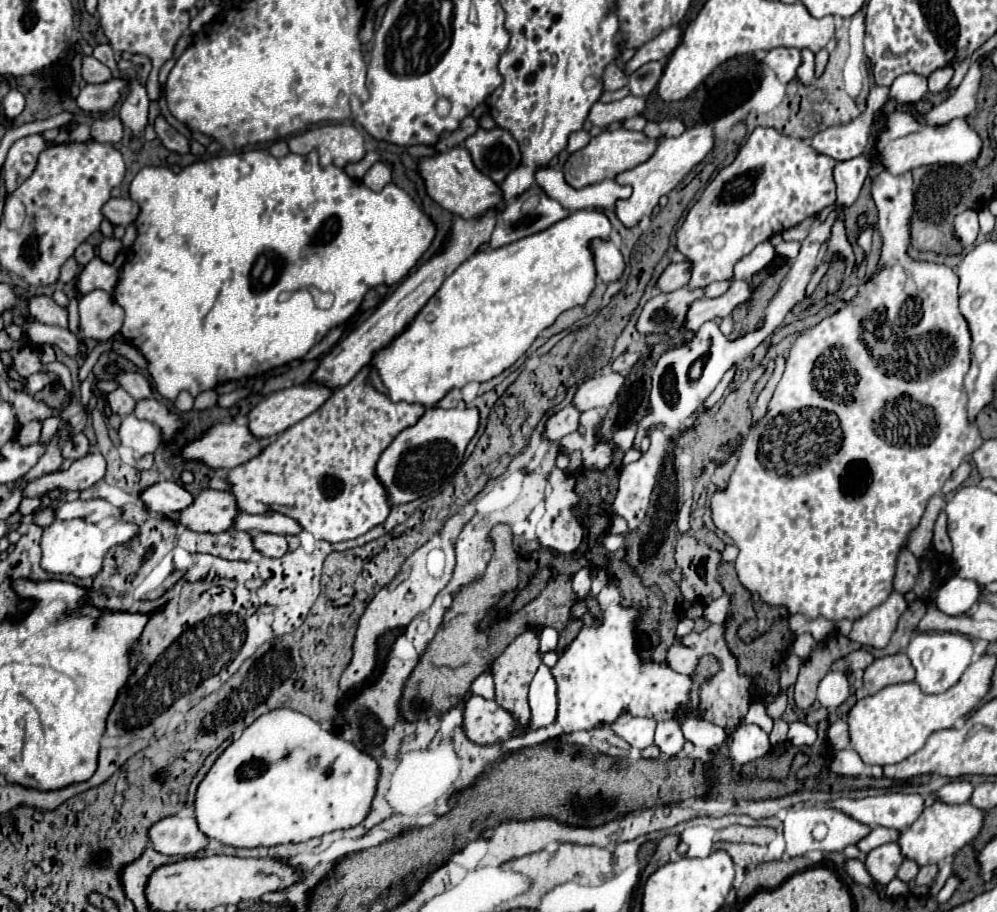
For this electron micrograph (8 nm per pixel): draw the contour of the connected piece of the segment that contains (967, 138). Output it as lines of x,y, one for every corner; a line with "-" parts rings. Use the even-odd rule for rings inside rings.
907,111
889,113
885,117
885,127
875,137
875,143
877,143
877,163
883,165
891,175
901,175
915,167
933,163
963,165
967,161
975,161
981,149
979,135
967,125
965,119
953,119
945,125
933,127
927,123
919,123

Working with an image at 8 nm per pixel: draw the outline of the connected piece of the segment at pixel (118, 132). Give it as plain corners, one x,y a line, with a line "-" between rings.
97,119
91,125
91,139
99,143
117,143
123,137
123,125
121,121
115,119

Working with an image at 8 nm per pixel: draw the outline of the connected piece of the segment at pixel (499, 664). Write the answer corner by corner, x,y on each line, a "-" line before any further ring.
535,631
521,633
491,665
491,675
495,679
495,701
513,715
521,725
527,725
531,721
531,709
527,703
527,691
533,675
537,673
541,665
541,653
539,653
539,637

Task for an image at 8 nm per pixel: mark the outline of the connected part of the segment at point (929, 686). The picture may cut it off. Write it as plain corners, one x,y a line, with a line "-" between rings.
917,633
907,645
907,655
915,667
915,683
923,693
943,693
953,687
973,659
973,643
959,633

